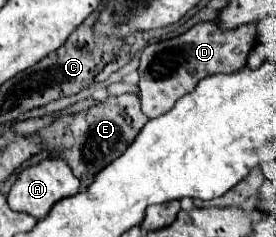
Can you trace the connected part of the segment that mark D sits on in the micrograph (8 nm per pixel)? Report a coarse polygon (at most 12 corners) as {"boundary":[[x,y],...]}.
{"boundary":[[199,22],[147,44],[141,110],[173,108],[207,74],[233,74],[257,26]]}

